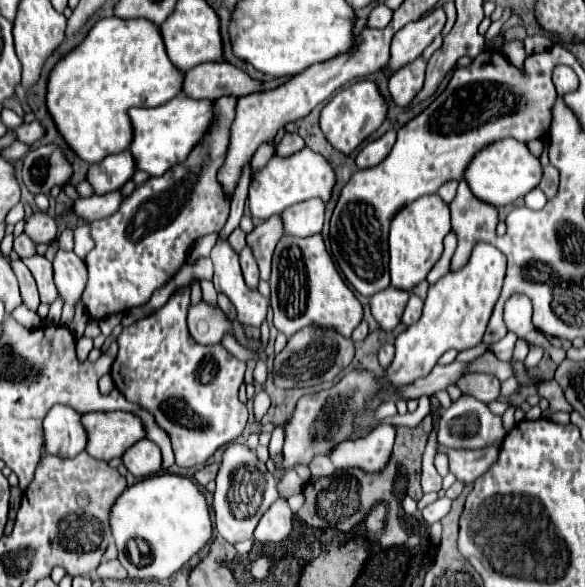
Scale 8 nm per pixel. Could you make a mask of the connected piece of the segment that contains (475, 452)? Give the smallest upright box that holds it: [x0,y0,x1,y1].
[443,441,501,483]

